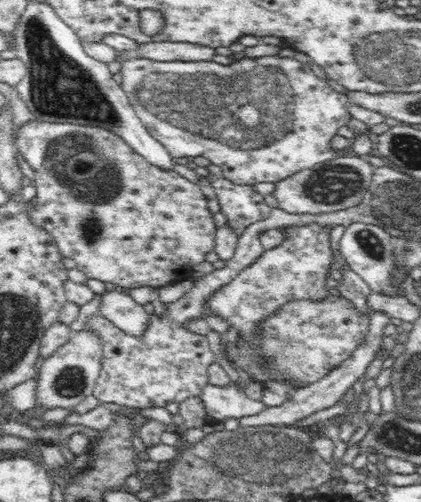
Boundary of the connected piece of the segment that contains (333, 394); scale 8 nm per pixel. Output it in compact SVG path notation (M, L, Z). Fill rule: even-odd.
M368 312L370 316L370 334L366 336L366 340L360 344L356 351L354 351L344 362L341 362L334 370L330 371L324 378L317 380L314 384L308 385L306 389L301 389L295 392L295 395L284 402L281 406L267 407L258 414L252 416L242 416L238 418L239 428L246 429L249 426L274 426L274 425L293 425L296 420L306 418L318 410L330 408L342 399L349 390L352 390L353 385L366 372L366 368L372 360L374 360L374 353L378 350L378 346L382 344L385 330L390 324L390 317L384 313Z

